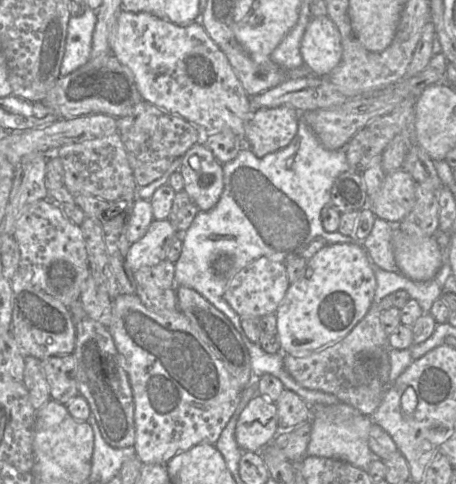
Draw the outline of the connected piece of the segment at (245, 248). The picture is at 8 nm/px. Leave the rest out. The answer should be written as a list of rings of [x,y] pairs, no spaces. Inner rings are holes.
[[[300,114],[297,133],[285,148],[258,158],[245,145],[233,160],[222,164],[224,189],[220,199],[211,210],[198,211],[190,227],[182,234],[181,255],[174,263],[176,286],[197,291],[224,313],[239,332],[250,355],[253,380],[258,381],[262,375],[271,374],[309,406],[333,405],[340,401],[332,394],[299,385],[284,368],[284,353],[269,354],[246,336],[240,316],[224,295],[234,276],[260,257],[286,264],[294,257],[308,260],[329,244],[357,242],[354,236],[343,235],[338,230],[325,231],[321,219],[322,208],[328,210],[332,206],[330,196],[335,179],[349,169],[345,149],[328,150],[323,147]],[[222,255],[231,257],[233,265],[226,275],[217,275],[212,264]]]

